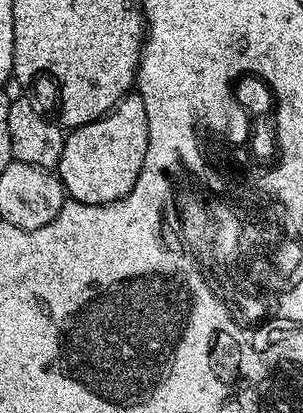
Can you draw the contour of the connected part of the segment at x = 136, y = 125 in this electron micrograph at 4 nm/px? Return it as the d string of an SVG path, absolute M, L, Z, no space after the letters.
M132 92L126 94L104 118L76 126L64 137L57 173L63 181L66 197L86 206L121 200L137 184L137 176L141 176L145 148L149 148L145 100L141 100L138 92Z

